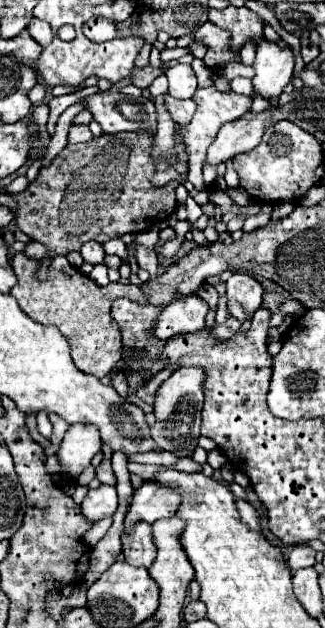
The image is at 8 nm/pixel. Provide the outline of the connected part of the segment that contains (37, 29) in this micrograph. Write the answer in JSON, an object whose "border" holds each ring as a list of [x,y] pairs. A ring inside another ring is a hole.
{"border":[[[31,19],[27,31],[31,33],[31,37],[33,37],[41,47],[47,47],[47,45],[53,41],[53,37],[55,37],[53,31],[51,31],[51,27],[49,27],[49,23],[45,23],[45,21],[41,21],[41,19]]]}

